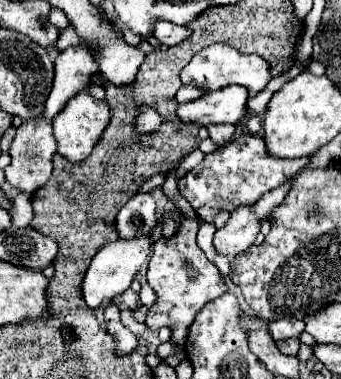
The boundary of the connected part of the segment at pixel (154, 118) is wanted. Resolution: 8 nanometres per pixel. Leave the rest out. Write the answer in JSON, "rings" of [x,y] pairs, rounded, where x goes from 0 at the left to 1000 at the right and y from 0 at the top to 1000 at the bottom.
{"rings":[[[416,277],[405,282],[405,303],[399,303],[399,346],[411,356],[434,356],[434,351],[457,351],[475,330],[475,303],[457,298],[457,288]]]}

